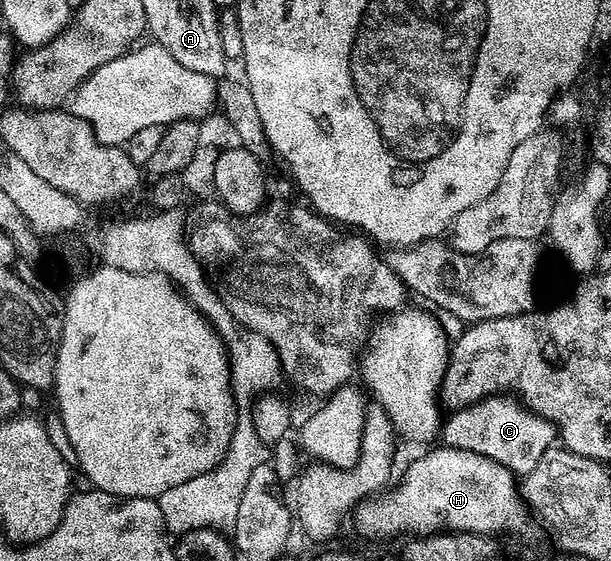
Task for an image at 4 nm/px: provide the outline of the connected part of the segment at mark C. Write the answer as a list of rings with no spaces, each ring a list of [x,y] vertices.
[[[498,394],[451,412],[443,420],[442,439],[447,446],[488,457],[513,475],[523,477],[530,474],[538,461],[542,461],[542,453],[557,442],[558,432],[551,423],[528,410],[515,398]]]

